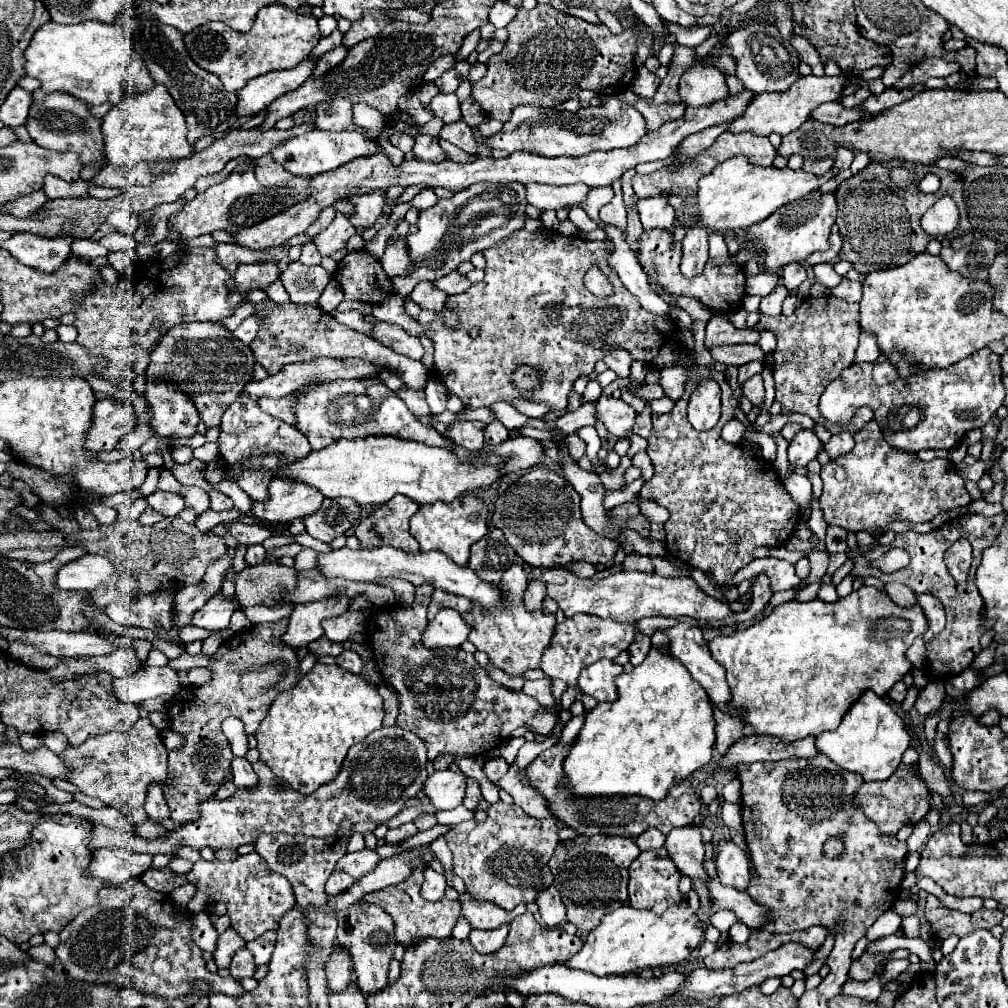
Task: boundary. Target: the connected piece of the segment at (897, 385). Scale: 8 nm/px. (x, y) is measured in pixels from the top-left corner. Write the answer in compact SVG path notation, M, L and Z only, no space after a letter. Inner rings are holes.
M990 348L970 354L950 368L928 368L926 372L916 372L906 378L898 376L898 370L890 360L852 364L826 386L820 398L820 412L832 423L846 424L860 406L868 406L890 446L904 452L920 452L926 448L950 450L966 432L982 428L1004 404L1006 390L1000 382L1002 370L998 364L1000 356ZM912 408L920 410L920 422L914 428L906 428L904 416Z

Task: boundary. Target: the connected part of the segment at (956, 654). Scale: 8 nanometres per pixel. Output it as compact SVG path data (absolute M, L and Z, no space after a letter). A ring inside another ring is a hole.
M964 514L962 518L948 520L944 526L932 530L930 534L918 534L914 530L896 534L894 546L902 544L902 548L910 554L912 562L910 562L910 566L906 566L906 568L902 568L902 570L898 570L894 574L882 574L878 568L868 566L868 562L878 560L880 556L884 556L890 546L878 546L874 552L866 552L866 554L858 554L858 550L850 552L850 558L854 560L852 576L860 576L860 578L874 576L874 578L880 578L882 582L894 582L894 580L898 580L898 582L910 586L914 592L928 592L928 594L934 594L936 598L942 600L944 610L946 610L946 618L948 618L946 628L926 644L928 672L936 680L942 680L946 676L956 676L962 670L966 670L970 666L970 662L982 650L980 636L988 630L990 624L994 624L994 620L986 620L986 616L982 616L984 604L982 604L982 596L978 594L976 584L972 580L966 580L966 582L958 584L950 576L948 568L944 566L944 554L950 548L950 544L954 544L960 538L966 538L968 542L972 542L972 548L974 548L974 568L976 568L980 564L982 550L988 548L994 542L994 538L998 536L998 530L1002 528L1002 524L1004 524L1004 514L990 516L990 518L984 518L984 516L978 516L978 514Z

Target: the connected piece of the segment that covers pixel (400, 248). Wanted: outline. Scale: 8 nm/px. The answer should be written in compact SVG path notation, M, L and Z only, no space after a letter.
M406 236L390 238L386 242L386 250L384 250L384 256L380 258L380 264L390 278L406 276L406 272L410 272L410 268L414 268L412 260L406 252Z

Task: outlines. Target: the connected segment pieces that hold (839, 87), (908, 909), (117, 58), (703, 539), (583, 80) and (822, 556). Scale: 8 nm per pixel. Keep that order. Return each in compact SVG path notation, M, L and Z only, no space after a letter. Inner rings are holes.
M842 72L840 76L814 76L814 74L810 74L810 76L802 76L798 82L794 82L782 94L756 94L754 100L748 104L746 112L740 118L730 122L730 130L732 132L754 132L760 136L768 136L772 132L784 136L788 132L794 132L796 128L800 128L808 120L810 112L814 108L818 108L818 104L840 100L844 88L856 76L860 76L860 74L854 74L854 72Z
M898 900L896 904L894 904L894 908L892 910L896 910L902 918L904 916L912 916L912 914L916 914L916 910L918 910L918 904L914 902L914 900L908 900L908 902L904 902L904 900Z
M100 20L64 26L46 22L24 52L26 76L40 82L44 92L66 92L86 104L118 104L126 92L144 92L154 86L144 60L134 52L120 24Z
M698 364L684 366L684 368L688 370L684 396L674 404L674 408L668 414L652 416L652 432L648 436L646 454L650 456L650 462L654 466L654 478L648 484L644 484L642 498L646 498L646 500L654 498L656 504L664 506L670 512L670 520L664 524L666 550L674 558L678 558L682 564L688 564L706 574L712 574L716 584L726 584L742 566L752 562L754 548L782 546L796 532L796 526L800 522L800 506L782 488L782 482L770 462L746 456L742 446L728 444L722 440L722 436L720 436L722 426L736 416L734 412L740 406L740 398L732 392L730 384L726 382L724 372L718 372L718 370L706 368L706 366L698 366ZM698 378L714 378L722 388L720 422L712 430L706 430L706 432L694 430L686 420L688 396L692 394L694 384L698 384Z
M538 4L532 10L520 8L518 16L506 26L508 40L504 50L488 60L488 72L482 80L472 84L472 98L480 104L486 116L506 122L510 112L520 106L538 106L538 108L554 108L570 98L578 98L582 90L592 90L602 96L616 96L616 92L624 92L630 88L636 68L632 70L632 60L638 48L638 34L634 30L624 30L622 34L614 36L604 24L590 24L580 18L574 18L566 12L558 12L548 4Z
M812 552L808 560L810 560L810 574L804 578L804 584L820 582L828 568L828 552Z

